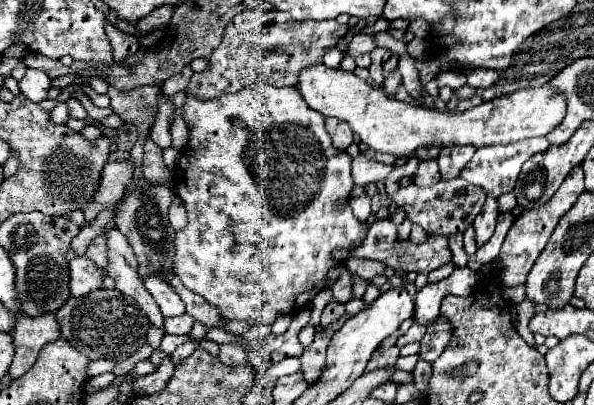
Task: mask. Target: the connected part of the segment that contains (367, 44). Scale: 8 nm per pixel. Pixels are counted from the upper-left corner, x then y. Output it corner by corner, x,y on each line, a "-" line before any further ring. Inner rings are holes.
358,33
358,35
350,37
350,43
348,43
344,55
348,55
348,57
358,57
358,55
362,55
362,53
370,53
374,47
376,47
376,45
374,45
374,41
372,41
370,35

